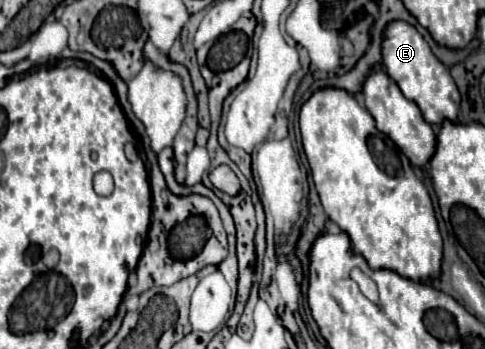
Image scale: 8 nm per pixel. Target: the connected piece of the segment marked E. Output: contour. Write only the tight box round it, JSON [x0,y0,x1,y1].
[383,21,461,125]

